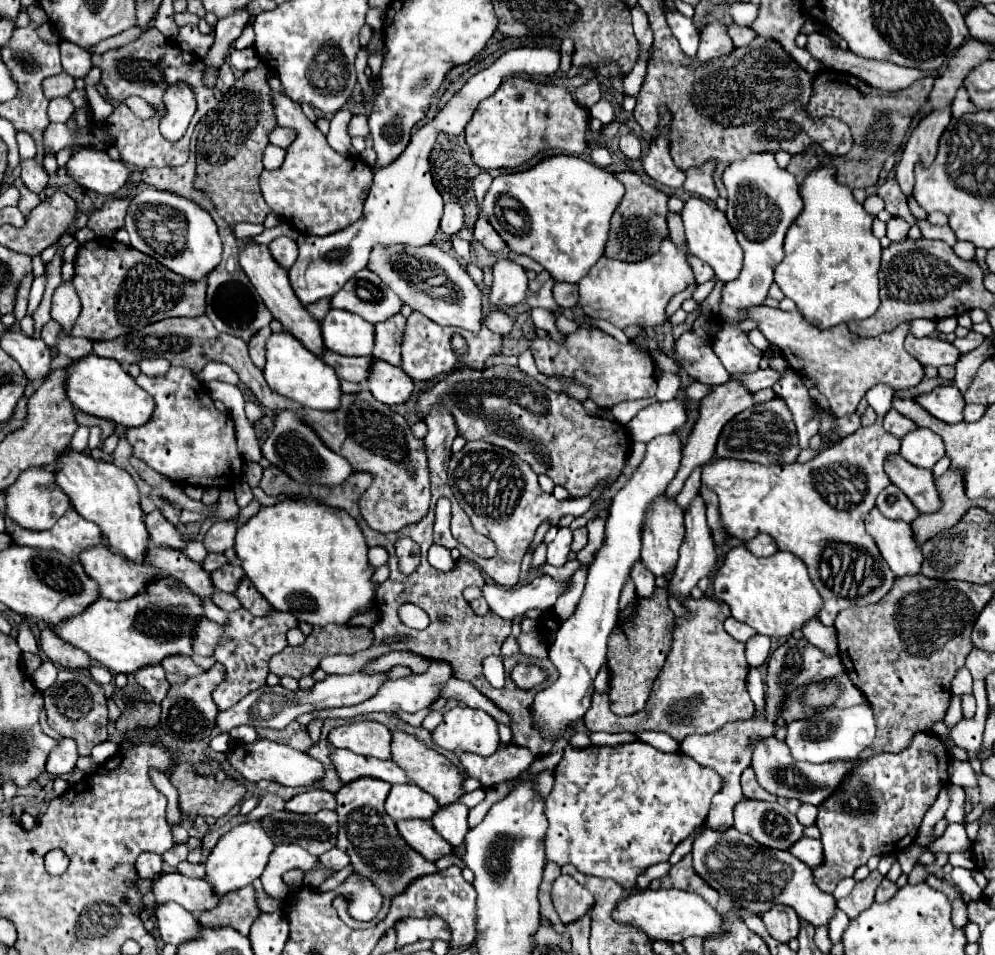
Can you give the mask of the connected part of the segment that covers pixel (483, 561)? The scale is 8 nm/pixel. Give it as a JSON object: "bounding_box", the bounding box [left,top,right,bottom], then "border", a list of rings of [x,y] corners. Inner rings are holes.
{"bounding_box":[435,442,603,586],"border":[[[467,442],[463,450],[455,452],[449,462],[449,486],[453,490],[453,496],[457,498],[459,506],[469,516],[473,528],[495,542],[495,556],[493,558],[479,558],[469,548],[461,546],[449,530],[449,518],[445,512],[435,512],[435,544],[445,546],[447,550],[457,548],[461,556],[475,562],[491,580],[495,580],[501,586],[515,586],[519,582],[519,568],[521,560],[533,542],[533,536],[537,528],[543,522],[549,522],[551,526],[557,526],[559,520],[567,514],[581,516],[587,512],[593,498],[601,494],[603,488],[595,488],[591,496],[559,502],[547,492],[541,492],[541,486],[537,482],[537,474],[525,464],[519,456],[505,448],[497,448],[487,442]]]}

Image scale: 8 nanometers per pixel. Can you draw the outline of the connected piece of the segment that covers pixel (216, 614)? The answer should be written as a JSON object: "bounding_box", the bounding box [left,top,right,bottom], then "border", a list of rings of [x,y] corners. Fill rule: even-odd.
{"bounding_box":[203,600,227,626],"border":[[[203,600],[203,610],[205,610],[205,616],[209,618],[209,620],[213,620],[213,622],[217,622],[217,624],[221,624],[221,626],[225,626],[227,624],[227,614],[221,610],[221,608],[217,608],[211,600]]]}

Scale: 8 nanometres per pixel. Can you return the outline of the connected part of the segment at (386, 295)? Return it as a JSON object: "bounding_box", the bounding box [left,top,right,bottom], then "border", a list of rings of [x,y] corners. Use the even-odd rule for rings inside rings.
{"bounding_box":[331,270,401,324],"border":[[[371,270],[357,272],[333,298],[331,308],[359,314],[369,324],[379,324],[401,312],[401,298]]]}

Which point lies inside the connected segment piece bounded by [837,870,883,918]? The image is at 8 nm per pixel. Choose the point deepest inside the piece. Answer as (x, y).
(862, 896)

